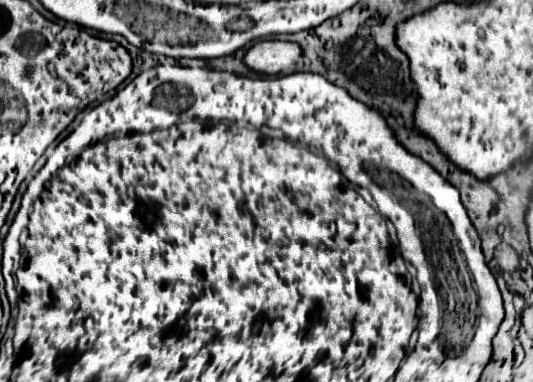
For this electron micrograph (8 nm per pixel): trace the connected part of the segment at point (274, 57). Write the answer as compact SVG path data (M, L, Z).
M258 41L246 51L242 61L254 73L278 77L292 73L292 63L298 61L300 53L300 47L290 41Z

